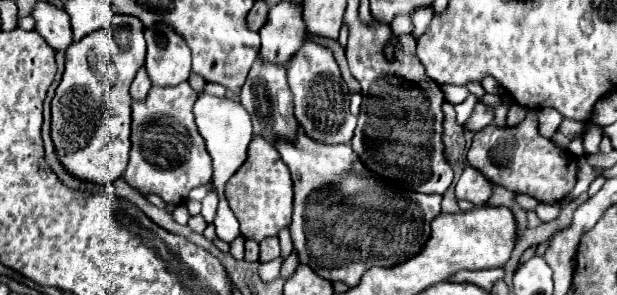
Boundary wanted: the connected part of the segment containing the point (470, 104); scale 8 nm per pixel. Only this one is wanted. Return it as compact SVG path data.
M468 94L468 98L466 98L462 104L454 106L456 114L458 114L458 122L460 122L460 124L464 124L464 122L472 116L472 110L474 110L476 102L478 102L478 98L476 98L474 94Z

